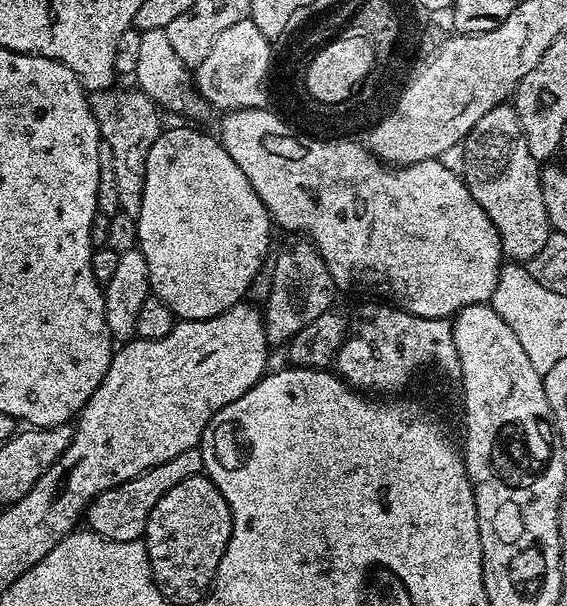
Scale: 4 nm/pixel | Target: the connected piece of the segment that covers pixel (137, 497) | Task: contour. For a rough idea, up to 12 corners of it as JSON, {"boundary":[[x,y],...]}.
{"boundary":[[199,448],[102,491],[87,528],[139,541],[170,487],[204,473]]}

